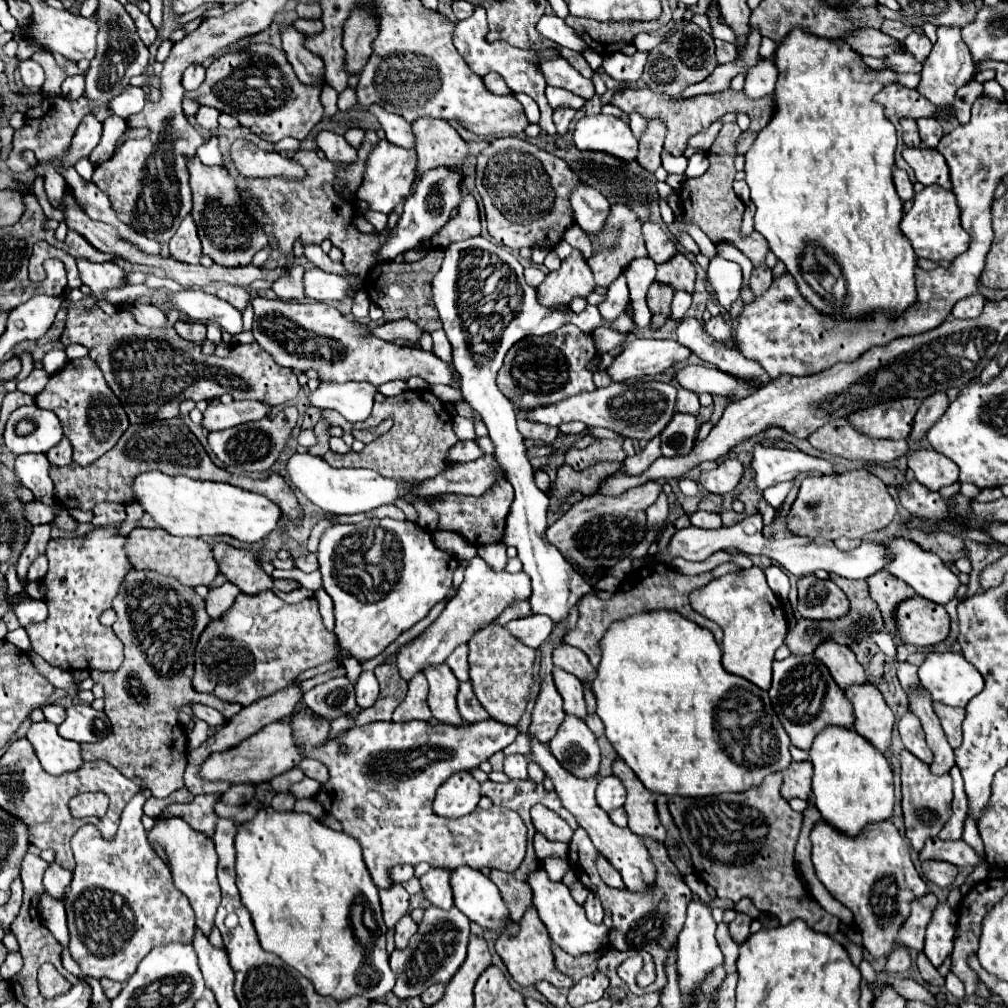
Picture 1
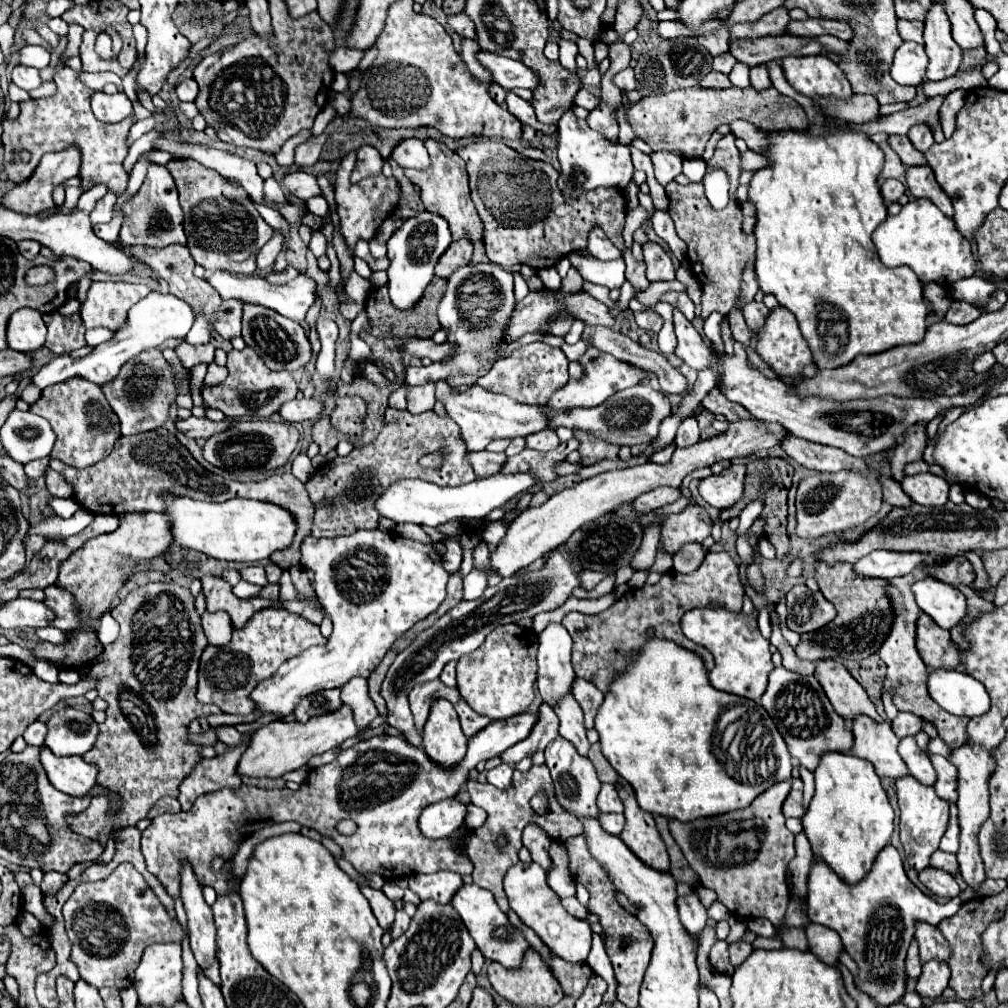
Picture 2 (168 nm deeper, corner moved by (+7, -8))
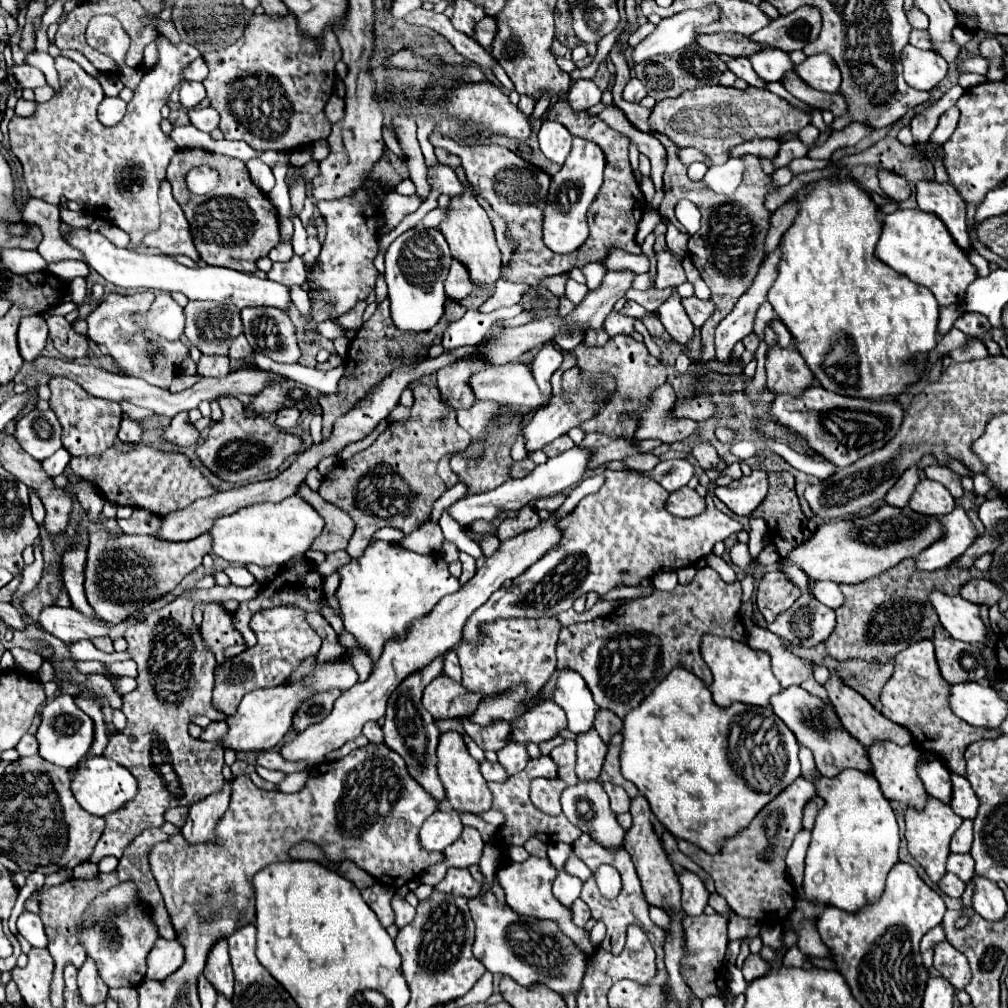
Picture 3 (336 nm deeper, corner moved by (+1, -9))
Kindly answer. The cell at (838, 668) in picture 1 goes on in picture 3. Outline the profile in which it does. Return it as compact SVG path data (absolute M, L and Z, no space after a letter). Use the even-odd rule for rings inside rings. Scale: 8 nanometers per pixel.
M831 676L831 678L827 680L825 688L827 688L827 692L829 692L829 700L831 700L831 704L833 704L837 716L839 716L839 720L841 720L841 724L843 724L843 728L845 728L855 740L859 740L865 748L869 748L869 744L873 744L873 742L883 742L883 740L891 740L891 742L895 742L897 746L907 746L907 744L911 742L911 736L909 736L909 732L907 732L905 728L893 724L889 718L885 718L881 712L877 712L861 694L857 694L857 692L853 692L851 688L847 688L845 684L841 684L841 678Z

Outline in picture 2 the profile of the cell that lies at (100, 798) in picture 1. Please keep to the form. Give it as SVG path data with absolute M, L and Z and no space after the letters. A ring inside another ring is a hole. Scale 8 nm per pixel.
M161 581L161 597L159 597L159 583L147 583L147 585L143 585L143 587L137 587L135 591L131 591L117 607L113 607L111 609L111 615L113 615L113 619L119 623L119 627L121 627L121 631L119 631L119 637L111 643L111 645L105 645L105 651L103 651L103 661L99 661L99 663L95 663L95 665L91 665L91 671L85 675L87 679L95 679L97 681L97 693L99 693L99 697L103 699L103 701L107 701L107 709L105 709L105 713L107 713L107 719L99 725L99 739L97 739L97 743L95 743L95 747L91 749L91 751L87 751L85 755L83 755L83 759L87 761L87 763L91 763L91 765L95 765L97 769L99 769L99 775L97 775L97 783L99 785L103 785L103 787L107 787L107 789L111 789L111 791L117 791L125 801L123 801L123 807L121 807L121 811L119 811L119 815L115 815L115 817L107 817L107 799L103 799L103 797L95 797L93 801L91 801L91 805L83 811L83 813L79 813L79 815L67 815L65 817L65 821L69 823L69 827L75 831L75 833L79 833L79 835L85 835L85 837L89 837L89 839L99 839L101 843L105 843L107 841L107 835L109 835L109 831L113 829L113 827L127 827L127 825L135 825L137 821L141 821L141 819L145 819L145 815L147 815L147 811L157 803L157 799L161 799L161 797L177 797L179 795L179 783L183 781L183 777L187 777L189 775L189 771L191 771L191 767L195 767L195 763L201 759L201 755L197 753L197 745L191 745L191 743L187 743L187 725L193 721L193 719L199 719L199 717L203 717L203 715L209 715L209 713L221 713L221 709L219 707L215 707L215 705L201 705L197 699L195 699L195 687L197 687L197 667L199 667L199 657L201 657L201 653L203 653L203 649L207 647L207 637L205 637L205 633L203 633L203 627L201 625L197 625L197 623L181 623L181 615L179 615L179 611L189 611L189 609L193 609L195 605L195 599L191 599L191 597L187 597L187 589L179 589L179 585L177 583L165 583L165 581Z

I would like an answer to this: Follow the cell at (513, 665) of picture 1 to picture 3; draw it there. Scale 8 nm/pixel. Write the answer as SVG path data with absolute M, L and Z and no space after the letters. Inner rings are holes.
M499 618L495 622L481 624L485 634L477 642L461 642L455 652L463 670L463 686L471 692L481 692L481 696L493 696L513 688L515 684L527 684L531 696L537 696L545 686L549 676L555 672L555 646L561 632L561 622L551 618Z

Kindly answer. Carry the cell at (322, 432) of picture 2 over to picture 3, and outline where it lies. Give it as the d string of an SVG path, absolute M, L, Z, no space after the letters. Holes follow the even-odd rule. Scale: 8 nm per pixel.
M389 300L381 302L375 310L375 314L363 324L363 328L357 332L355 340L349 344L349 352L347 358L349 362L345 362L345 374L339 380L339 400L321 400L321 410L323 410L323 436L329 436L333 422L343 416L345 412L349 412L349 408L355 406L357 400L361 400L369 388L373 388L373 384L381 382L381 378L385 378L395 366L401 364L411 364L417 362L421 358L427 356L427 348L433 344L439 344L442 340L443 331L447 324L459 320L465 314L465 308L461 304L453 304L451 300L447 300L445 306L445 316L439 320L439 323L429 330L429 332L421 332L421 334L403 334L397 332L397 328L393 328L391 316L389 316ZM405 338L409 338L409 346L405 348Z

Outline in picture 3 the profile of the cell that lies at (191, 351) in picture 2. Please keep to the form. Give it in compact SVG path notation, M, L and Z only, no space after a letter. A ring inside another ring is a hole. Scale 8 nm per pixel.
M201 356L197 364L197 372L209 378L223 378L229 374L229 358L225 356Z

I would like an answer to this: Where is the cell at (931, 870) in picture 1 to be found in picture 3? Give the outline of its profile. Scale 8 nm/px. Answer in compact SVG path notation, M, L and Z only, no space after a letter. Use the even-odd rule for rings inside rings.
M949 872L941 878L941 882L937 886L941 888L941 892L945 892L951 898L961 898L961 894L965 892L965 882L959 880L955 874L949 874Z

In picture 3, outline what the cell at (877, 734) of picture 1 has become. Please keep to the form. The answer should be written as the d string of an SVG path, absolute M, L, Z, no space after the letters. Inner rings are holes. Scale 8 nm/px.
M877 742L867 750L867 754L869 754L871 766L873 766L873 776L877 778L881 792L885 794L887 800L897 800L915 810L925 808L927 792L925 792L923 782L917 776L917 768L915 768L917 756L921 756L921 752L913 744L909 744L905 748L897 748L897 744L893 744L893 742Z

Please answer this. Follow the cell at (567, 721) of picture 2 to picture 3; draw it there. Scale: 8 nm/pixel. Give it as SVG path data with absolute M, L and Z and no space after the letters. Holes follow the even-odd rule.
M587 732L585 736L577 736L577 776L583 782L597 780L601 766L607 756L607 746L597 736L597 732Z

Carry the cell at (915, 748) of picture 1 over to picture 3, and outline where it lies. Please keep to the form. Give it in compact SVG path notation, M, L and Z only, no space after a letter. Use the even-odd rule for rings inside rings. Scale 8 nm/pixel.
M931 760L929 764L921 764L921 768L917 768L919 778L923 780L927 794L941 800L943 804L951 802L951 776L947 772L945 766L941 766L939 760Z

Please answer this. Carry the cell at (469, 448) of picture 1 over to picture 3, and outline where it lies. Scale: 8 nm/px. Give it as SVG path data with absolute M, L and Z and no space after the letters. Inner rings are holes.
M525 458L525 460L513 464L513 472L511 472L511 476L513 476L513 478L525 478L533 468L535 468L535 462L529 460L529 458Z

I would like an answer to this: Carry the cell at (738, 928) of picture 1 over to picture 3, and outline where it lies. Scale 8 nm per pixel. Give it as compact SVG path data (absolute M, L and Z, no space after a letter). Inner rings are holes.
M749 954L749 958L743 964L743 976L745 976L747 982L757 980L757 978L769 974L769 972L771 972L771 964L765 962L759 954Z

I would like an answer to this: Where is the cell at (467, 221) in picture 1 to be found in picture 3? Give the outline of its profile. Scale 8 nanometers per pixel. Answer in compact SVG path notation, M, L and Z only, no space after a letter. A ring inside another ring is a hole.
M453 260L449 278L445 280L445 294L449 296L449 300L461 302L471 292L473 292L473 284L469 280L469 272L465 272L465 268L461 268L461 264L457 264L457 260Z

